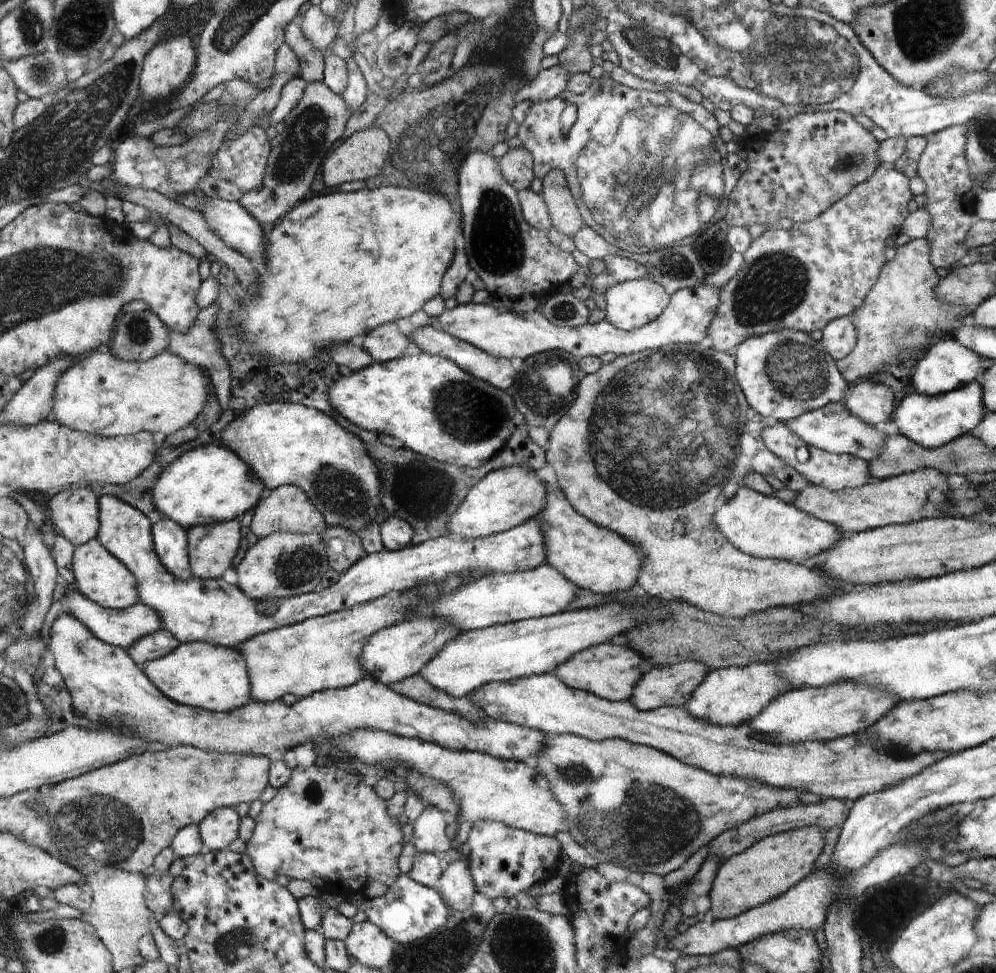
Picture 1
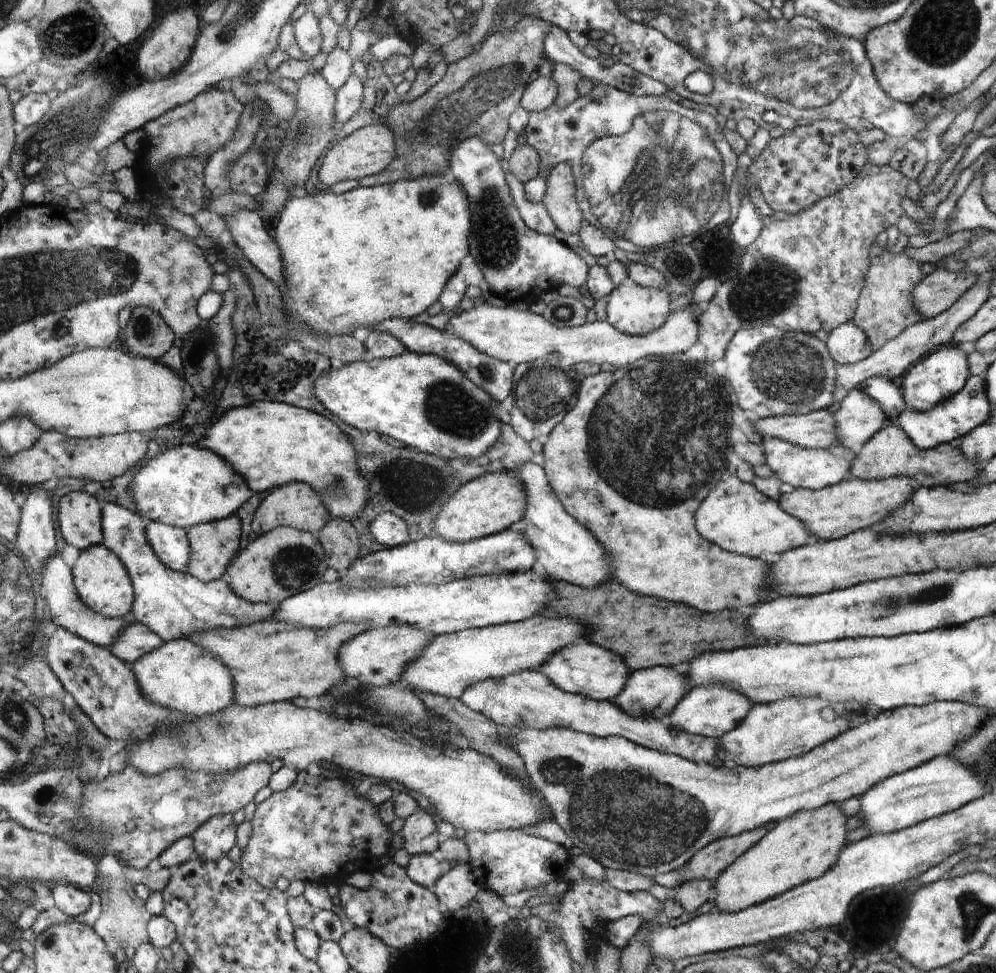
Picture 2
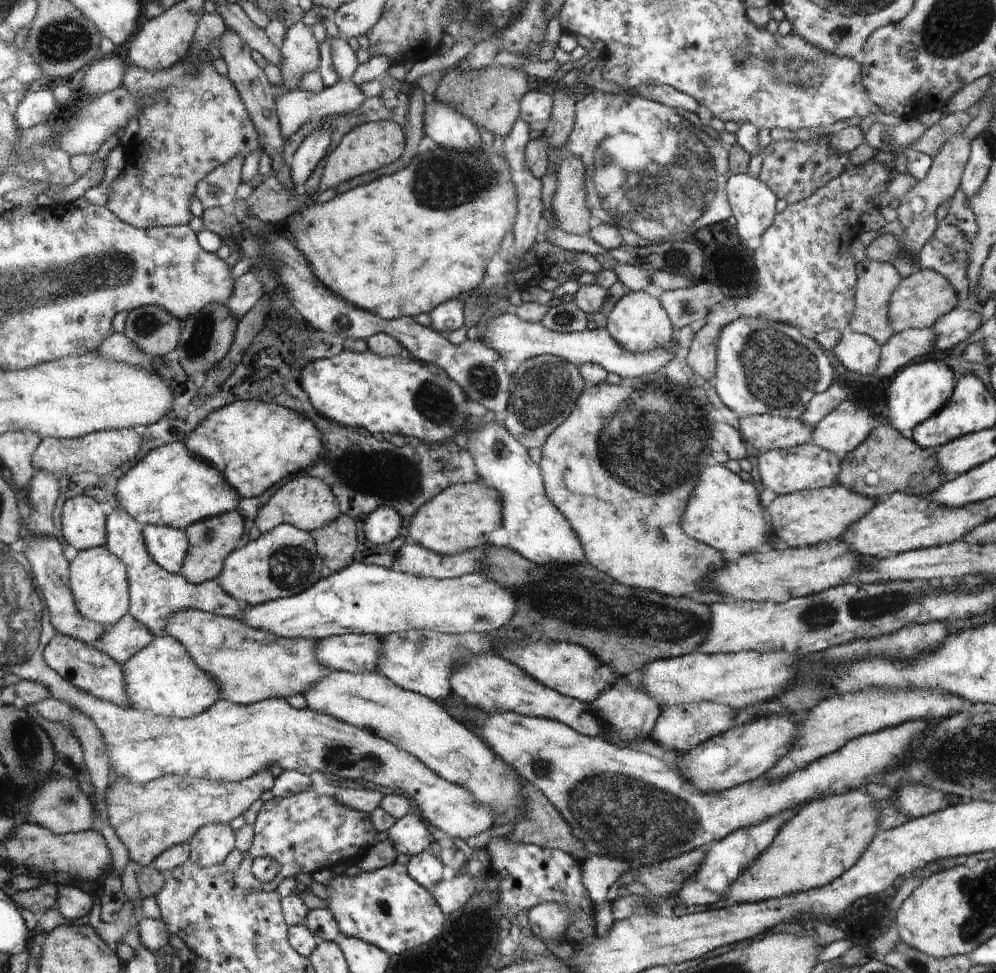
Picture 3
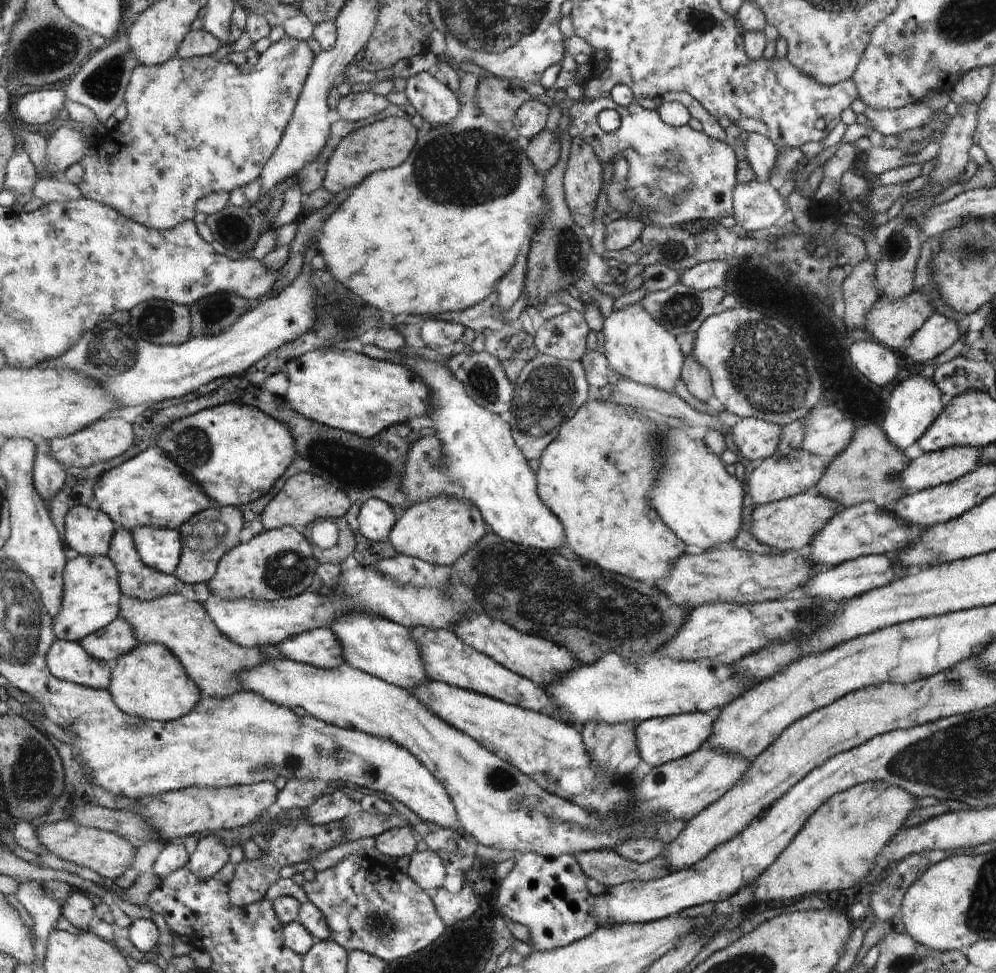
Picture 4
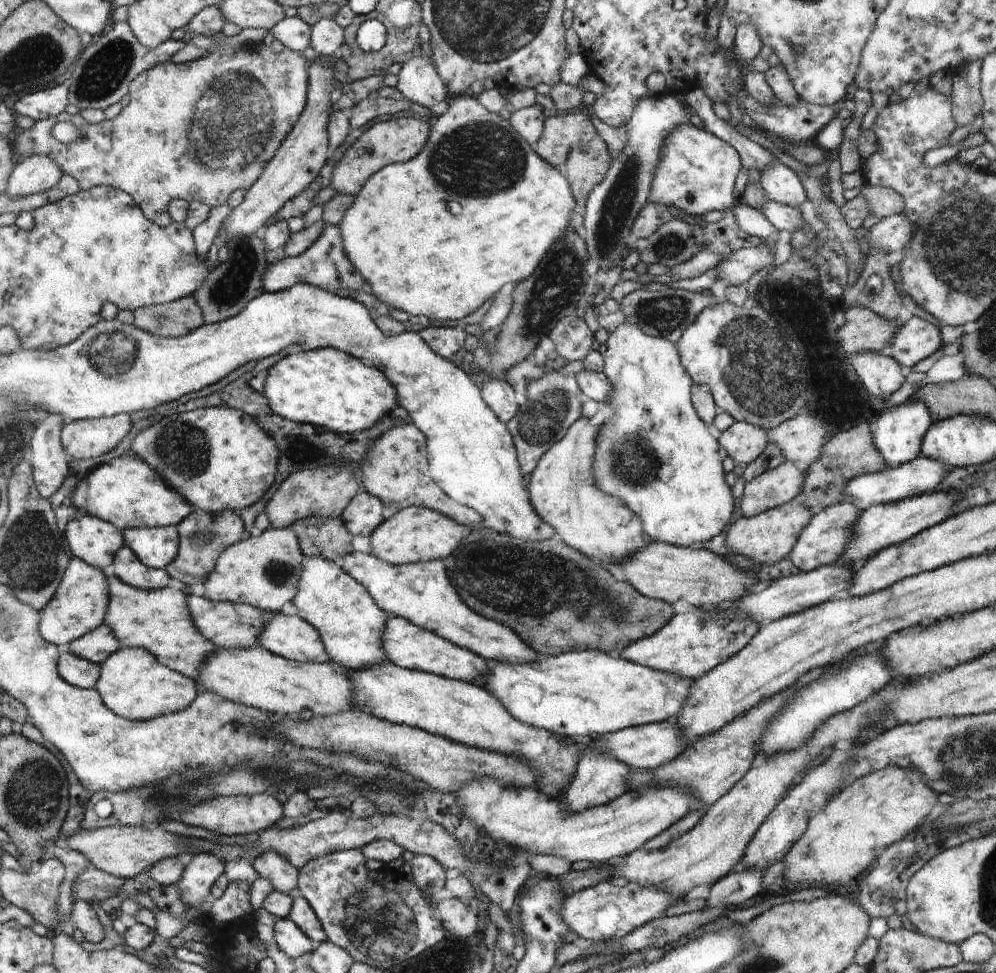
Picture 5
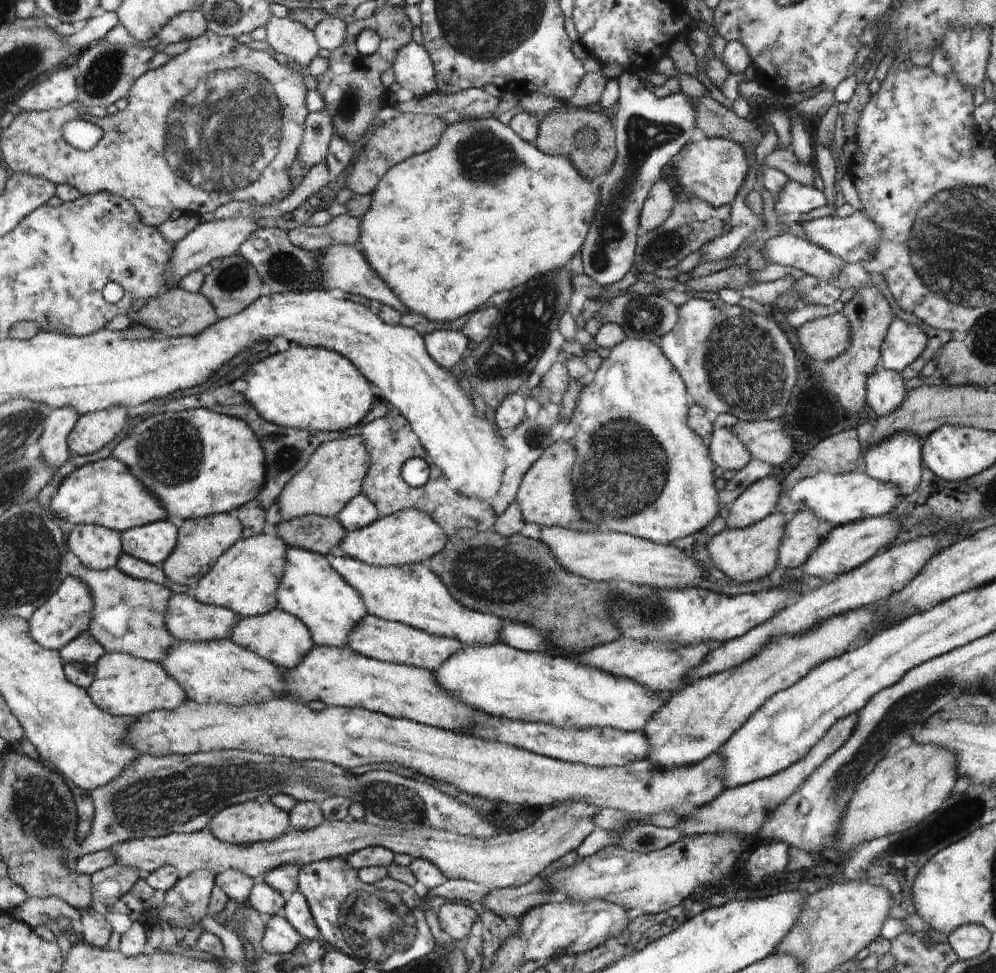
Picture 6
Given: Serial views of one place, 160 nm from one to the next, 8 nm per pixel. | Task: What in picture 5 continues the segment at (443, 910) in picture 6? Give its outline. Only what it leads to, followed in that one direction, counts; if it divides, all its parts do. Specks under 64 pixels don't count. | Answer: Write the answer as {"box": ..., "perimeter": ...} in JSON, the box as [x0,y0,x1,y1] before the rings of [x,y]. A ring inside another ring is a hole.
{"box":[436,897,478,940],"perimeter":[[[457,897],[440,900],[436,907],[440,920],[443,920],[444,928],[448,929],[452,939],[454,936],[458,936],[460,940],[463,940],[476,933],[476,928],[478,928],[477,914]]]}

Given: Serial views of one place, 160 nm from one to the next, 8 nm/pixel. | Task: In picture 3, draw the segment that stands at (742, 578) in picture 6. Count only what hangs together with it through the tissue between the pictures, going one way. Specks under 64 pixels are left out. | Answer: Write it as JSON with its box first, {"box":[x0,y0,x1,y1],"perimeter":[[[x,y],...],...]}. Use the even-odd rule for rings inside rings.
{"box":[767,482,877,548],"perimeter":[[[836,482],[826,488],[778,495],[767,511],[775,536],[785,540],[790,547],[798,548],[842,540],[847,528],[863,519],[875,507],[877,500]]]}

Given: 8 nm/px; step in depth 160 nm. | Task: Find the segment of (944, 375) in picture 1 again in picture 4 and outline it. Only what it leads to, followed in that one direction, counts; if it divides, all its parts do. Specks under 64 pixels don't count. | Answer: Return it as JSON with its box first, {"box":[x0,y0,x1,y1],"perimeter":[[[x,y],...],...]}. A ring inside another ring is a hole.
{"box":[881,373,945,452],"perimeter":[[[920,373],[901,380],[892,391],[888,413],[881,422],[881,428],[887,433],[888,440],[891,440],[892,444],[895,444],[902,452],[914,442],[918,442],[944,410],[945,406],[940,396],[942,392],[939,385]]]}

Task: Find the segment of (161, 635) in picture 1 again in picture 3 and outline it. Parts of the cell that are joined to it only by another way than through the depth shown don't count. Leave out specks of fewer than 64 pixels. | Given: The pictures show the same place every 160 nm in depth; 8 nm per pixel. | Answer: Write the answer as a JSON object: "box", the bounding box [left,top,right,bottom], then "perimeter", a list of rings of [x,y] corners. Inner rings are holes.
{"box":[97,612,155,665],"perimeter":[[[130,612],[119,623],[106,628],[97,646],[121,665],[125,665],[155,638],[151,629]]]}

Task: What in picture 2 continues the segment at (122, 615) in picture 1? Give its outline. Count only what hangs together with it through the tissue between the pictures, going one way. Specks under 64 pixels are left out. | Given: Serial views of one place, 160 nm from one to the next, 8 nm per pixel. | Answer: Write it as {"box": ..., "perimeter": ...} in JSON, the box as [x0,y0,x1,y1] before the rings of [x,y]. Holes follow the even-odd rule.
{"box":[40,554,128,649],"perimeter":[[[60,554],[49,560],[44,572],[40,575],[43,580],[43,593],[47,597],[53,622],[56,627],[64,627],[94,644],[111,649],[118,642],[121,634],[128,628],[128,616],[106,617],[102,613],[90,608],[79,595],[79,588],[75,581],[75,572],[62,559]]]}

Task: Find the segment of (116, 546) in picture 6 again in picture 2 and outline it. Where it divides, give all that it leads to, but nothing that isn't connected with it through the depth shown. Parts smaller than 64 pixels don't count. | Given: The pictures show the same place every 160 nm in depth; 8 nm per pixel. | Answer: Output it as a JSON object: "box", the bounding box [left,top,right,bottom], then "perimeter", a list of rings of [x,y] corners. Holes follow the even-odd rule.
{"box":[59,493,105,551],"perimeter":[[[68,493],[59,504],[61,530],[66,542],[81,551],[105,541],[104,509],[92,493]]]}

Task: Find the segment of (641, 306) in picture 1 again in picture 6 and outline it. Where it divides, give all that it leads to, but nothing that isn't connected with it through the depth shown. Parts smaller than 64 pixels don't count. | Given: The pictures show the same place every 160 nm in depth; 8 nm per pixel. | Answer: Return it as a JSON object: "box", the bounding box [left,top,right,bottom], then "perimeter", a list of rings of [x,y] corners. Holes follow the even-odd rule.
{"box":[571,337,718,545],"perimeter":[[[629,337],[611,348],[602,366],[591,375],[571,418],[577,425],[572,438],[577,457],[571,479],[581,515],[595,528],[670,545],[702,531],[718,516],[714,461],[703,438],[686,420],[686,389],[683,377],[659,344]]]}

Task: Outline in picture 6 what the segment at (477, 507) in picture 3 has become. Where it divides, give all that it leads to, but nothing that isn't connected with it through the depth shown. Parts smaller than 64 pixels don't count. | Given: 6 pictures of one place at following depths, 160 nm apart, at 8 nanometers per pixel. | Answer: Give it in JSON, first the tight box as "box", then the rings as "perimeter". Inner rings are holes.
{"box":[336,509,448,567],"perimeter":[[[404,509],[376,519],[371,525],[347,532],[336,553],[364,561],[377,567],[404,566],[426,563],[446,547],[448,536],[444,529],[425,512]]]}

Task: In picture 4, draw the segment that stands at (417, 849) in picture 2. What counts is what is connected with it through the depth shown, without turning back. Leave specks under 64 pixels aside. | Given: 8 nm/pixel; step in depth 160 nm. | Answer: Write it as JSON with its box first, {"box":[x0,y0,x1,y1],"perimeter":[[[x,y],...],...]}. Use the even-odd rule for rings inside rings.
{"box":[375,824,419,859],"perimeter":[[[406,824],[376,835],[375,840],[378,852],[399,859],[402,856],[411,856],[419,838],[413,828]]]}

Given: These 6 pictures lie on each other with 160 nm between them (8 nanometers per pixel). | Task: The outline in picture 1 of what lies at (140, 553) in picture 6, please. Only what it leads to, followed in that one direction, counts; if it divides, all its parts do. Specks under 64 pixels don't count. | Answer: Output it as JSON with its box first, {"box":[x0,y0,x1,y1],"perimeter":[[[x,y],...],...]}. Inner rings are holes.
{"box":[153,518,194,580],"perimeter":[[[168,518],[153,523],[155,551],[167,571],[180,580],[191,579],[194,573],[191,571],[188,529]]]}

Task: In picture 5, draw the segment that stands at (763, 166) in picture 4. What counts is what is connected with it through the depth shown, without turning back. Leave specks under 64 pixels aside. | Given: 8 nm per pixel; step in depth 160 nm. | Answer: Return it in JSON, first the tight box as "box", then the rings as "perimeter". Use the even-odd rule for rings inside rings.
{"box":[760,158,807,207],"perimeter":[[[776,158],[776,163],[768,165],[760,175],[766,197],[788,206],[799,207],[807,200],[800,176]]]}

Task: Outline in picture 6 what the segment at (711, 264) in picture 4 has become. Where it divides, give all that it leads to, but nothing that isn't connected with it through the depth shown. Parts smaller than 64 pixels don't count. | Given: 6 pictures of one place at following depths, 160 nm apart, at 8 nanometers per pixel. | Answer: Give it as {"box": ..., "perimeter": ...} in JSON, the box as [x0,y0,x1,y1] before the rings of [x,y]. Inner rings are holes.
{"box":[763,232,842,280],"perimeter":[[[786,232],[770,237],[765,242],[763,261],[766,262],[766,266],[772,263],[792,266],[792,268],[804,270],[806,275],[812,275],[822,280],[836,280],[842,266],[836,264],[829,254],[822,247],[798,237],[794,233]]]}

